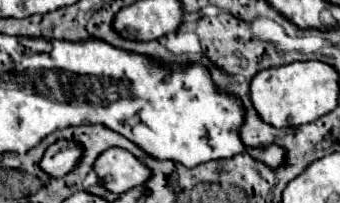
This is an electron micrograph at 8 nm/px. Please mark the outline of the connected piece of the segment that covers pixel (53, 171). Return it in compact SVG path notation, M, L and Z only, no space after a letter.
M61 139L61 141L53 143L53 145L45 151L43 159L39 161L39 167L41 167L47 175L51 175L51 177L57 179L57 177L67 175L71 169L75 169L79 157L81 157L81 147L75 145L73 141Z

